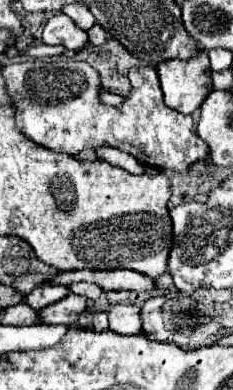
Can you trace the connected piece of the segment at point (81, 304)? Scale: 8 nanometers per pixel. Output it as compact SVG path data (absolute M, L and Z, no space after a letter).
M68 294L64 300L50 304L48 308L42 308L40 314L40 322L42 324L74 324L78 320L80 314L84 314L90 306L90 300L86 296L78 296L78 294Z

